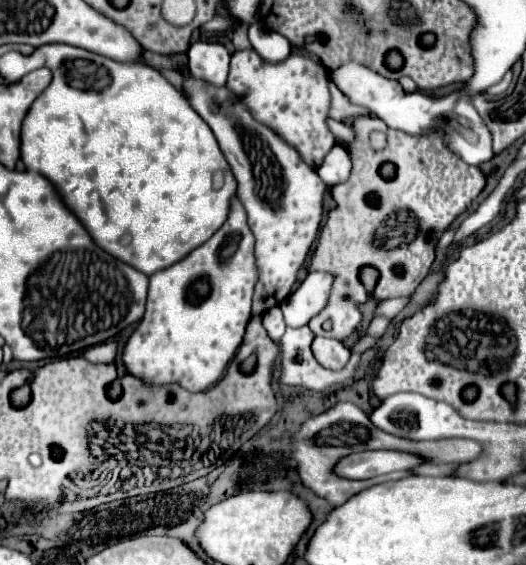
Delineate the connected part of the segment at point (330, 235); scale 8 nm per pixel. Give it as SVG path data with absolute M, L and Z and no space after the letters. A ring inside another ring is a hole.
M375 116L355 118L353 130L357 138L347 144L353 162L351 176L343 184L331 186L331 196L337 202L337 208L327 214L311 264L307 266L307 272L331 272L339 250L339 274L333 274L333 288L327 306L309 320L309 328L315 336L335 340L347 338L357 328L361 320L359 304L365 304L369 298L389 300L411 296L415 292L429 274L435 258L433 242L427 238L429 232L445 232L485 186L483 172L477 166L463 164L459 156L447 152L441 134L407 136L403 132L387 130L387 126ZM373 130L387 130L387 148L381 152L369 148L369 132ZM369 196L375 196L377 202L371 202ZM365 266L379 270L373 294L367 294L359 280L359 272ZM395 268L403 268L403 274L397 274Z

